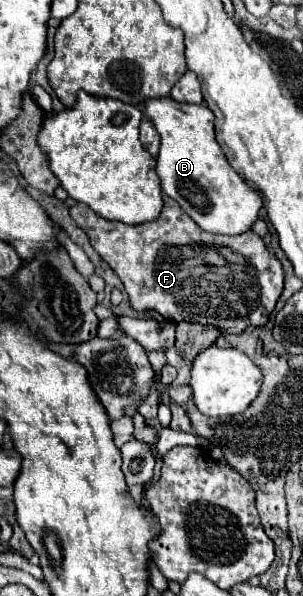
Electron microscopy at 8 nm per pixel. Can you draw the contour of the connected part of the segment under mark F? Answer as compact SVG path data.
M163 196L163 210L155 222L129 226L123 222L107 222L91 214L89 206L77 204L69 208L75 224L89 236L97 254L113 268L129 294L131 306L139 312L157 310L167 322L199 322L219 326L227 334L243 332L247 326L265 326L283 292L281 262L269 254L265 242L247 230L237 236L207 234L201 230L171 198Z

